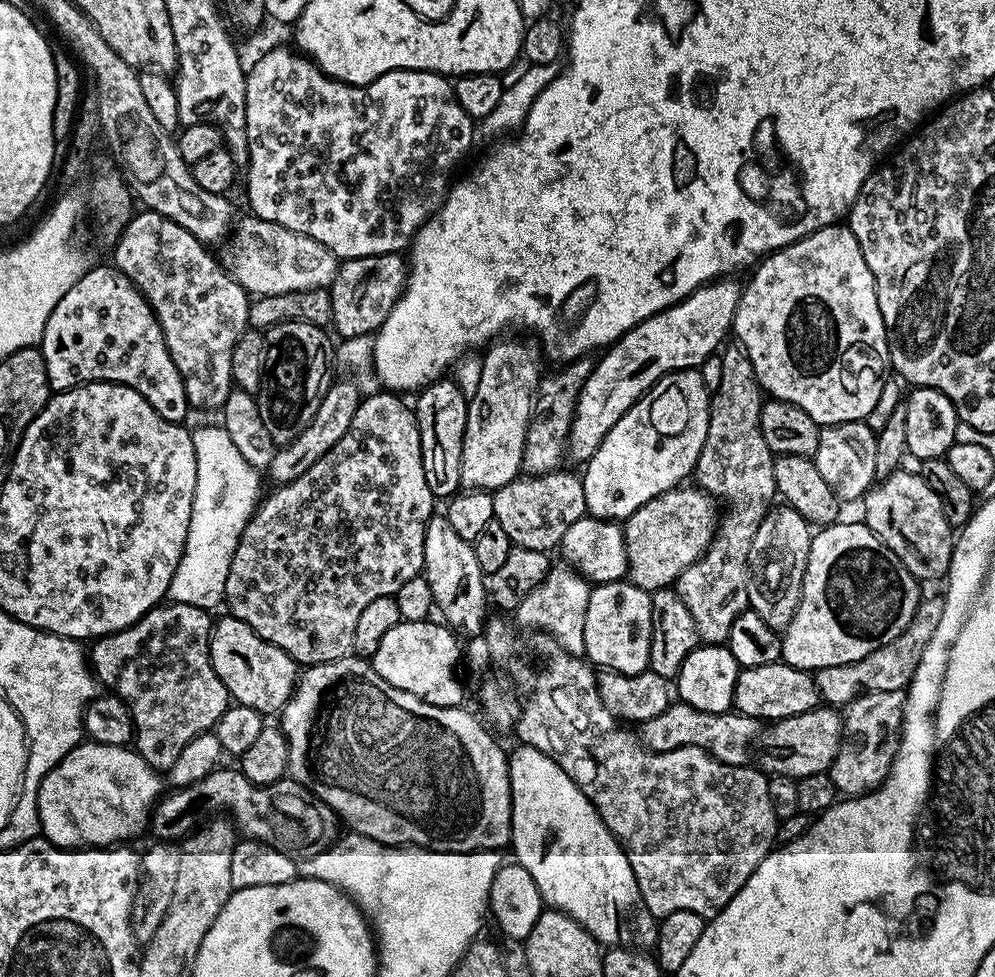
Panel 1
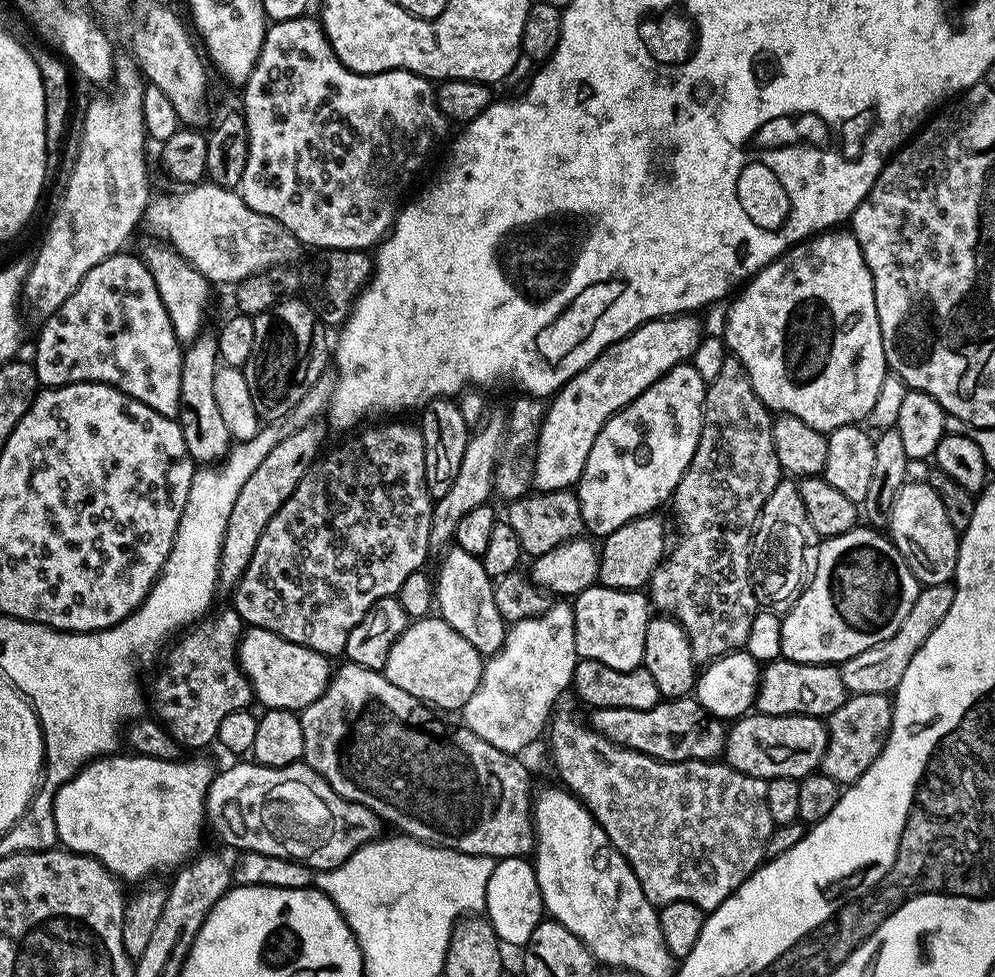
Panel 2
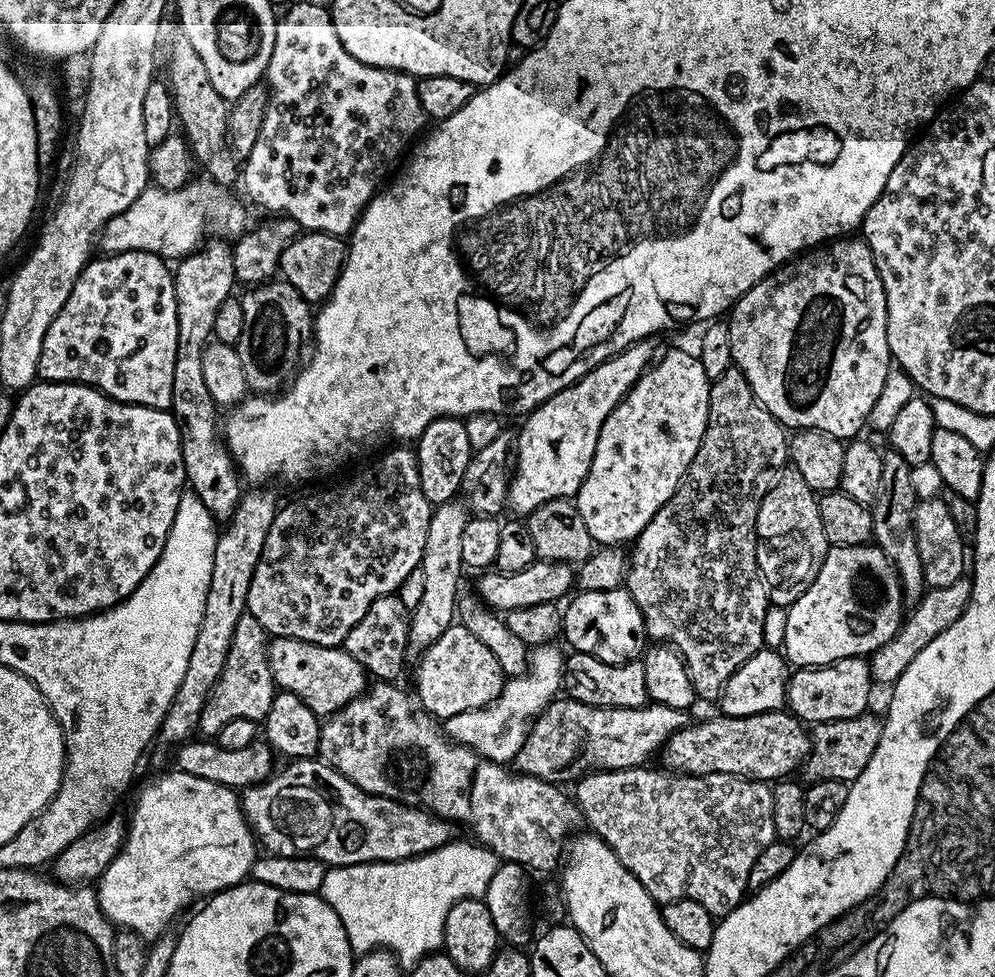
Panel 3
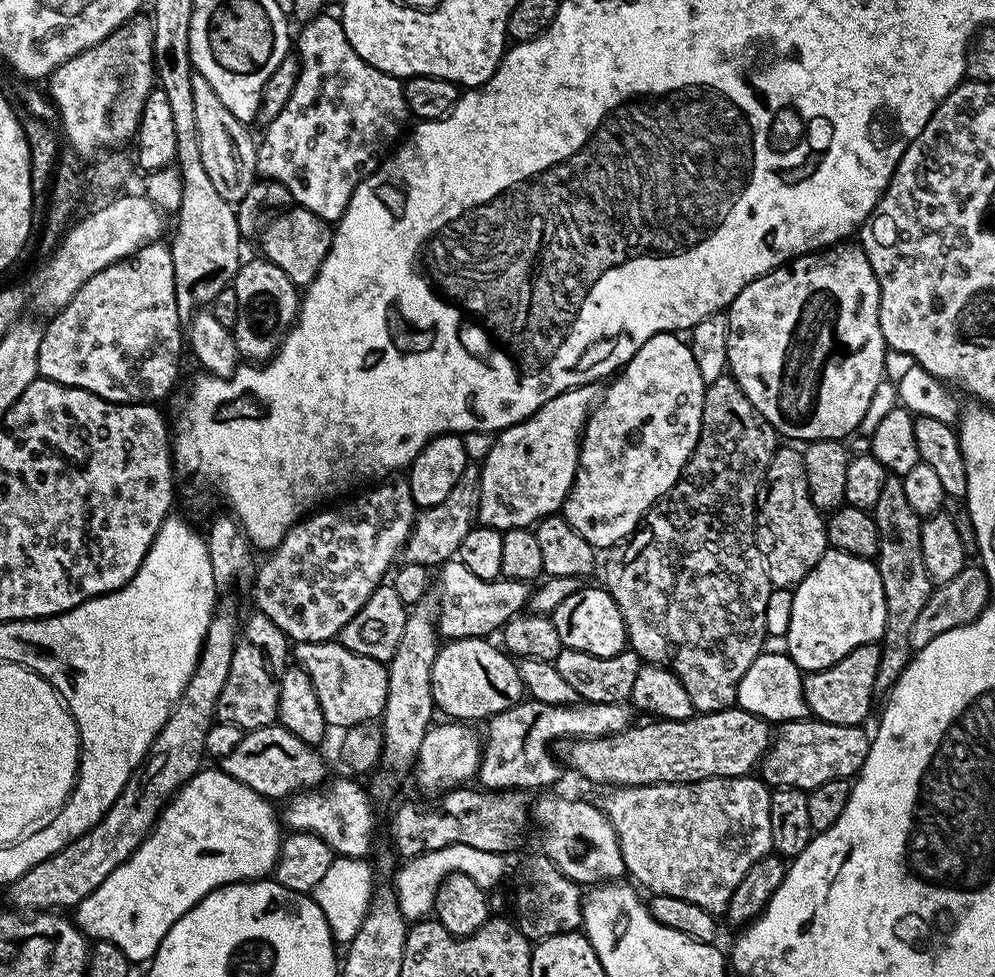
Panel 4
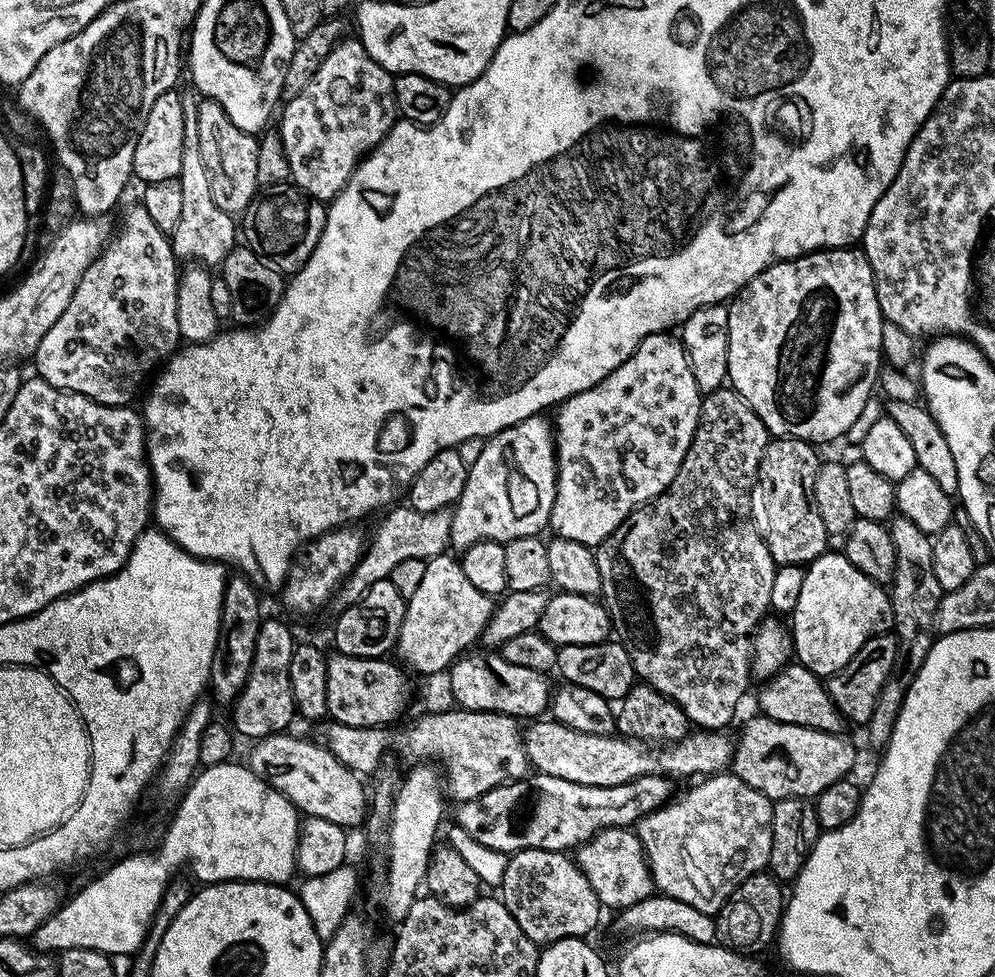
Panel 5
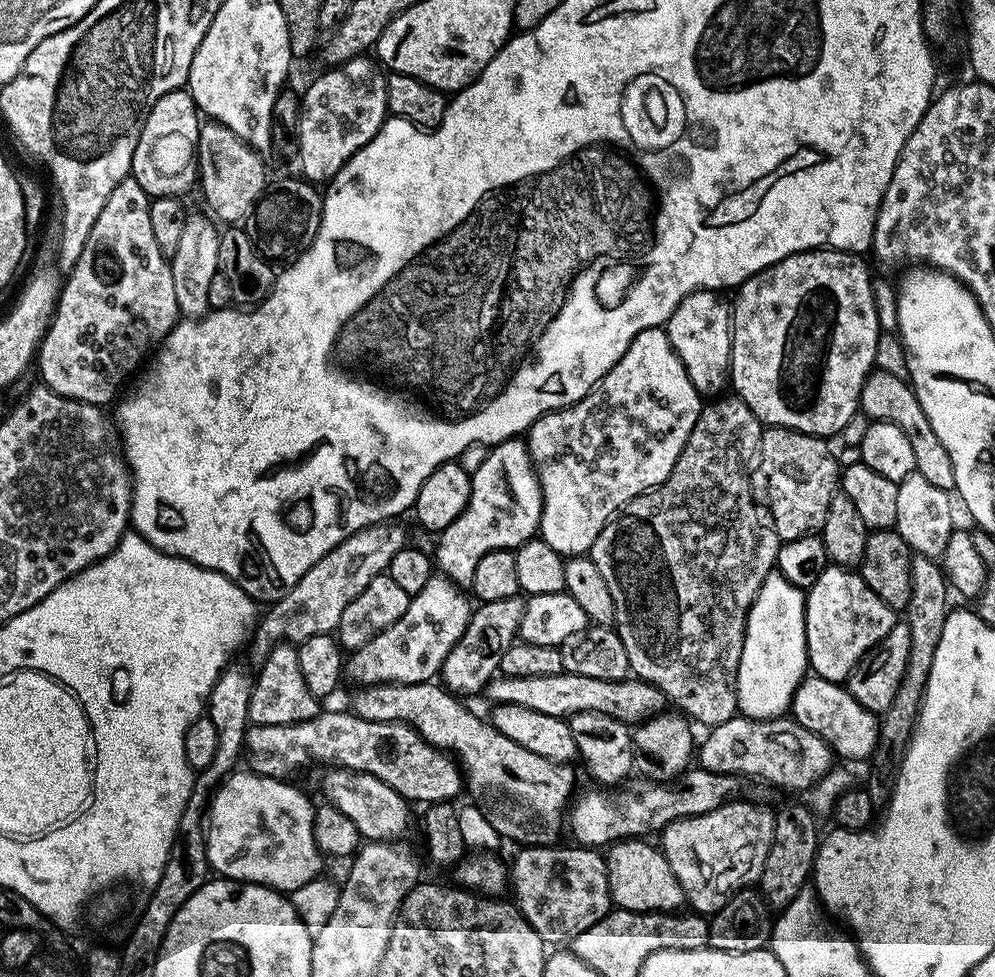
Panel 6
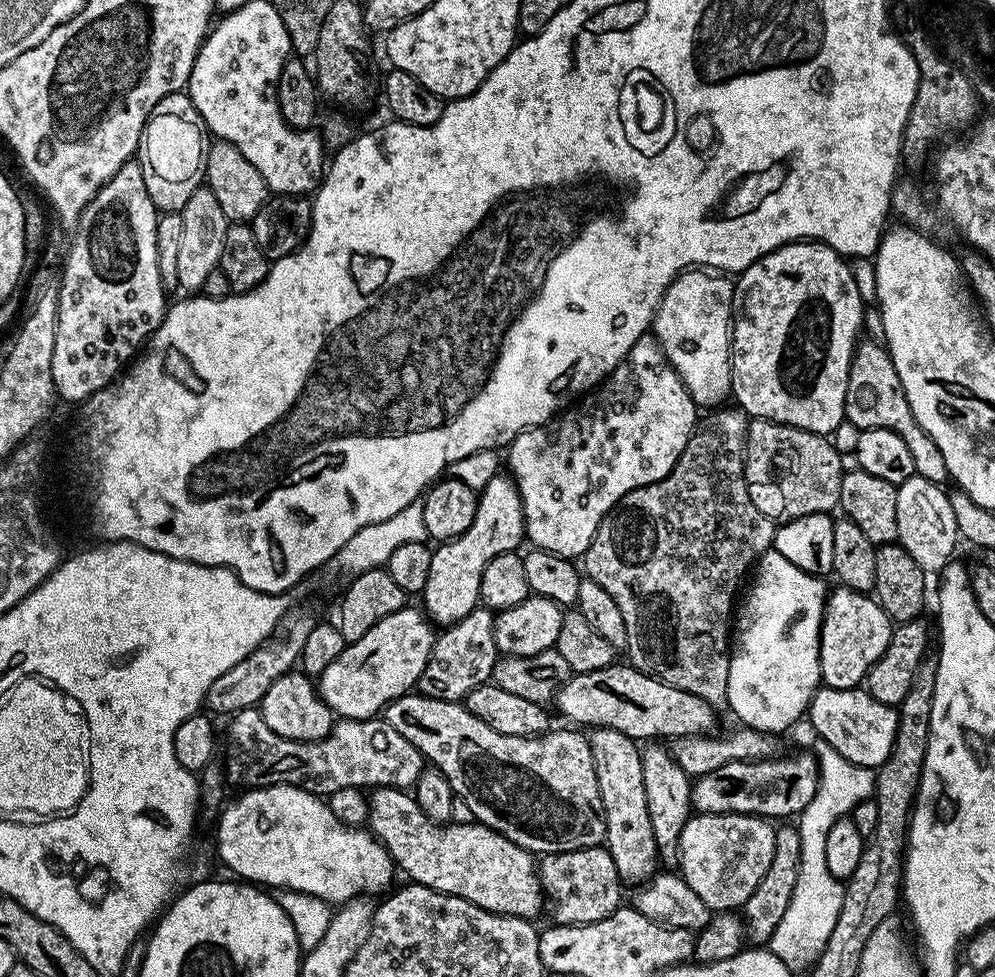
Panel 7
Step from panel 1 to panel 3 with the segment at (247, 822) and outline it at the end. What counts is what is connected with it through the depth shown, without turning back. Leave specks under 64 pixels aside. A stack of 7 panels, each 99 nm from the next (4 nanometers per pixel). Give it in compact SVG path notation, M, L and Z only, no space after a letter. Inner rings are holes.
M309 758L306 760L292 760L284 769L273 771L267 780L263 780L261 784L251 784L242 792L242 807L244 815L248 818L248 824L252 827L253 833L261 845L264 844L269 853L274 856L285 855L287 844L292 844L291 851L296 854L306 856L315 856L317 860L321 860L325 866L350 866L351 864L385 864L386 862L394 862L395 860L409 860L412 856L421 856L426 852L432 852L435 848L440 848L443 844L453 843L452 828L453 821L443 820L441 816L435 816L427 808L413 808L410 804L400 804L397 800L391 800L385 796L375 796L366 790L362 790L358 786L354 786L354 782L350 782L350 778L346 778L341 772L337 772L331 764L320 758Z

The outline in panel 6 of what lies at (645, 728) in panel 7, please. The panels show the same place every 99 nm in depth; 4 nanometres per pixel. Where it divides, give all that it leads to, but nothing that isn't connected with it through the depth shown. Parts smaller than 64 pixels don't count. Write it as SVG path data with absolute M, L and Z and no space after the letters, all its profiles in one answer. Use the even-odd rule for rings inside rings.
M559 672L549 676L505 676L497 674L483 688L483 695L492 699L493 705L513 704L538 710L538 714L550 714L567 718L582 710L598 710L600 714L610 714L623 724L635 726L641 720L657 715L666 708L666 697L652 684L639 678L629 678L618 682L606 682L602 678L582 678L578 674Z

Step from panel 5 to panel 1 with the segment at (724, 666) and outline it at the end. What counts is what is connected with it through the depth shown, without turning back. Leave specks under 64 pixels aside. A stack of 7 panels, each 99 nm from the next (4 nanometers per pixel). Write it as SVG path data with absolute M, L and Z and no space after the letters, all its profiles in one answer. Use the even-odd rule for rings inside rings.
M739 346L727 348L725 347L719 353L722 362L722 382L710 396L710 403L707 407L706 442L698 454L698 462L694 469L695 483L717 501L724 500L724 512L722 508L722 515L716 525L716 535L713 536L712 543L708 545L704 555L692 563L676 579L674 585L675 592L682 598L686 610L690 610L694 618L697 637L710 644L724 644L734 622L748 608L750 579L748 555L752 552L752 543L758 526L764 521L764 517L768 515L778 496L774 482L774 453L770 450L770 446L766 446L766 438L762 438L760 429L761 386L756 380L754 366L743 348Z

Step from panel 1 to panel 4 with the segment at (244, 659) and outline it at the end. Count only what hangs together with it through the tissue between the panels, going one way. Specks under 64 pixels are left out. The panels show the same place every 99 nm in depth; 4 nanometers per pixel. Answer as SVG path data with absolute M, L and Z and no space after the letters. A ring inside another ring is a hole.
M338 642L296 644L294 660L306 670L306 674L310 674L310 682L314 682L318 702L322 705L322 714L333 729L347 730L359 724L379 721L383 717L388 670L381 661L354 654Z

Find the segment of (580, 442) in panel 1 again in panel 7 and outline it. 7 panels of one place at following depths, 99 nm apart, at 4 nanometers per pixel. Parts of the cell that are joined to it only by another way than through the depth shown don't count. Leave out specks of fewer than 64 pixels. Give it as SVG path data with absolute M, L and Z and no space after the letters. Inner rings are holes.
M497 474L486 482L484 488L479 489L470 530L455 536L453 540L443 541L433 551L430 578L426 578L422 593L423 611L440 626L456 624L466 618L466 614L480 604L482 570L486 570L486 562L490 558L498 558L498 554L517 551L521 547L520 540L522 544L524 539L524 511L518 490L507 475Z

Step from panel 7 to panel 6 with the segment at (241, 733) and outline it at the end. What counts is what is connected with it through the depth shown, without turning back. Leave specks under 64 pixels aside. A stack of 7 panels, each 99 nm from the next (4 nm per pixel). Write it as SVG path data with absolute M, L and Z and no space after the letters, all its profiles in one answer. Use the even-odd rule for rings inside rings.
M322 710L314 718L310 718L306 722L298 722L297 724L287 724L286 726L270 726L269 724L252 724L248 732L244 735L244 751L247 767L251 771L257 772L259 776L274 776L277 778L288 778L291 772L296 772L299 768L304 768L307 764L324 764L323 766L331 766L333 768L349 768L355 772L365 772L366 774L374 774L374 778L382 778L382 782L386 782L386 786L394 786L394 790L398 790L398 794L402 794L405 800L415 802L415 800L424 800L425 805L437 802L455 801L455 796L462 792L462 772L458 767L457 761L453 759L449 753L434 747L430 742L422 739L415 730L408 724L395 724L394 722L370 722L366 718L356 715L351 710L345 712L328 712Z

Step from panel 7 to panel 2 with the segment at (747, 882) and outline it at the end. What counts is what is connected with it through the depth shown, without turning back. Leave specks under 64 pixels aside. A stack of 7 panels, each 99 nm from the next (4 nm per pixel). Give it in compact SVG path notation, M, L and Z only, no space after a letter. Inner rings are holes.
M557 711L550 720L550 733L552 732L552 760L554 763L556 763L557 774L560 775L561 781L559 780L559 783L563 785L567 791L571 792L572 795L575 796L585 808L587 808L588 813L602 826L602 830L606 835L608 835L612 845L614 845L614 847L622 853L622 855L626 858L628 865L634 870L634 874L638 878L638 882L642 886L642 890L646 894L646 898L649 900L649 902L651 902L651 904L653 904L653 906L663 906L665 904L669 904L670 902L694 902L699 908L702 909L704 913L707 914L715 910L718 906L722 906L722 902L726 902L726 898L730 898L730 894L734 894L734 890L738 890L738 886L742 886L742 882L746 882L746 878L751 876L761 864L765 863L766 853L768 850L768 839L770 838L770 834L772 833L774 827L770 816L770 810L767 809L767 780L760 780L757 778L757 776L747 776L746 774L742 774L738 770L731 768L731 766L729 766L729 764L726 762L713 762L710 760L683 760L677 764L671 764L665 760L654 760L652 757L644 756L640 752L635 752L629 748L623 748L621 744L610 742L605 738L604 735L601 734L601 732L596 731L595 728L589 726L587 723L585 723L585 721L584 725L582 721L575 720L570 713L559 712L560 711Z

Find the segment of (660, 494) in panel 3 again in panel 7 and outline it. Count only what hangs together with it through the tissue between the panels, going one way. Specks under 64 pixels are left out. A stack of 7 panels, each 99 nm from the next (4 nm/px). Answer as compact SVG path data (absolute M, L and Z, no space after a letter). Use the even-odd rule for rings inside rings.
M652 334L638 338L628 355L603 381L599 392L600 396L594 397L589 404L581 408L573 407L572 416L565 420L557 419L556 428L530 428L519 432L507 445L506 468L509 468L507 471L520 495L524 534L533 549L569 558L583 557L602 518L622 497L636 488L656 484L666 478L670 470L674 470L698 423L698 409L692 395L682 378L672 369L672 363L665 358L664 351Z

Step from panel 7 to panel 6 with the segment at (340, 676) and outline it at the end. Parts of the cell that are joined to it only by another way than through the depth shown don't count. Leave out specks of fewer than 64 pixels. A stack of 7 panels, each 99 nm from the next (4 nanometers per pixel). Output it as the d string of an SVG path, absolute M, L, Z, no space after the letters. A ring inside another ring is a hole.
M433 574L420 593L409 599L406 614L394 626L382 630L378 638L370 638L366 646L355 649L347 657L347 679L352 679L356 686L429 683L439 673L446 654L459 642L472 617L473 601L460 592L463 591L447 576Z

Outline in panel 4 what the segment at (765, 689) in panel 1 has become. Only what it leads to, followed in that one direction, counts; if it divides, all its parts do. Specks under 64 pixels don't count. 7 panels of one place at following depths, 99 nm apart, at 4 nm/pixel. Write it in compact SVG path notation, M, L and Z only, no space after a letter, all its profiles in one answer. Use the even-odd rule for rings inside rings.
M880 644L858 646L846 654L834 666L804 676L804 697L808 703L809 713L822 722L838 726L860 726L865 722L872 700L876 696L876 679L880 665Z

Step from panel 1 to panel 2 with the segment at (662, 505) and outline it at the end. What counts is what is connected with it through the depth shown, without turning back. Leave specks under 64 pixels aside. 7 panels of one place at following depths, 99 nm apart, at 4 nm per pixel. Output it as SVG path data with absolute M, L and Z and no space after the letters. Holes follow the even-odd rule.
M660 514L639 516L603 537L599 545L600 579L605 588L627 588L640 590L652 579L654 570L660 565L670 548L670 536L664 529L664 520Z

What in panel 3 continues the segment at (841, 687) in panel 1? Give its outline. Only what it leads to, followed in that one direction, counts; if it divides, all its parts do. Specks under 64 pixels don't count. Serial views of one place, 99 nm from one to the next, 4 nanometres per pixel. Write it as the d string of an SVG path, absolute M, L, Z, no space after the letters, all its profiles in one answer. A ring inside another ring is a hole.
M962 578L950 586L928 588L924 597L918 603L911 605L909 612L912 613L909 616L907 613L903 617L894 638L890 638L890 642L886 642L877 652L872 653L870 663L873 681L877 685L895 684L896 679L906 670L906 666L910 666L910 662L914 662L914 658L918 658L918 654L922 650L926 650L926 646L930 646L930 642L934 642L934 638L938 638L938 634L942 630L946 630L954 622L958 622L958 618L966 610L971 597L972 582L968 578Z

